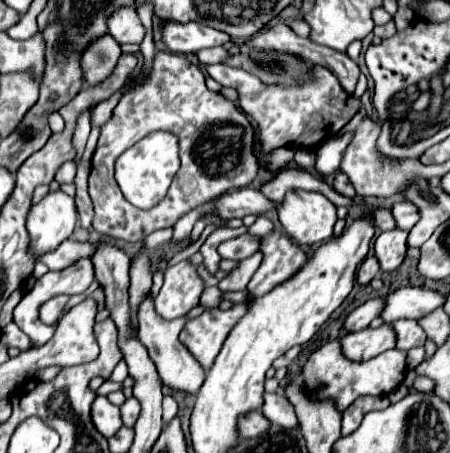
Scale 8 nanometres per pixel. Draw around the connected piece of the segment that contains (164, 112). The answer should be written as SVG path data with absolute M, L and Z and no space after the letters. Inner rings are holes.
M155 52L151 72L145 74L141 70L135 76L131 76L129 82L131 82L131 88L121 96L119 104L113 110L111 120L101 128L97 150L91 160L89 194L95 204L95 220L93 220L92 226L99 234L109 236L109 238L127 240L127 242L141 242L147 234L173 226L183 214L187 214L189 210L193 210L205 202L219 198L223 192L249 186L265 164L255 154L255 128L247 120L245 112L241 108L237 108L231 100L227 100L223 94L211 92L205 86L203 72L199 70L199 66L195 66L191 60L187 60L187 56ZM153 130L167 130L179 138L181 168L179 168L177 176L173 178L173 184L171 184L167 196L155 208L141 210L141 208L135 208L133 204L129 204L125 200L125 196L121 194L121 190L115 182L115 176L113 176L113 164L119 158L119 154L123 154L129 146L133 146L135 142L139 142L145 134L149 134Z

